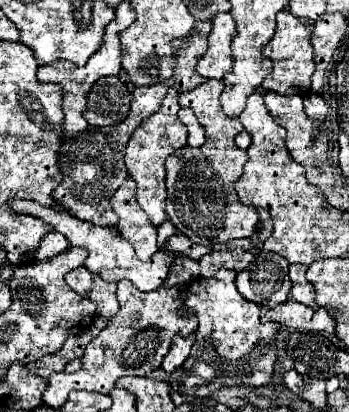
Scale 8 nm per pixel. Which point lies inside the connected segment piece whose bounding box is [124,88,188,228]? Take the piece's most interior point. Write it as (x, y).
(161, 134)

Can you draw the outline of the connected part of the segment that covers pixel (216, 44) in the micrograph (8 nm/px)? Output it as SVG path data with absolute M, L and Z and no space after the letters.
M230 14L214 16L214 28L208 38L208 52L198 60L198 74L204 78L224 78L232 70L232 38L236 36L236 22Z

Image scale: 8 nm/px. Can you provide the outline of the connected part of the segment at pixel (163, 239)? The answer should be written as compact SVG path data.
M166 222L162 224L162 228L158 228L158 248L160 250L166 250L166 244L168 244L168 238L172 238L178 230L174 228L172 222Z

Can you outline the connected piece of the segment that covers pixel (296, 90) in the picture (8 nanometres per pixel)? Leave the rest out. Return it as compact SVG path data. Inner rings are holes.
M288 10L278 12L276 22L278 22L276 34L262 48L262 54L274 62L272 74L266 76L266 80L262 82L262 88L266 88L266 92L278 92L286 96L292 96L292 94L306 96L306 92L310 92L310 78L314 74L314 58L312 58L312 44L310 44L314 22L296 18Z

